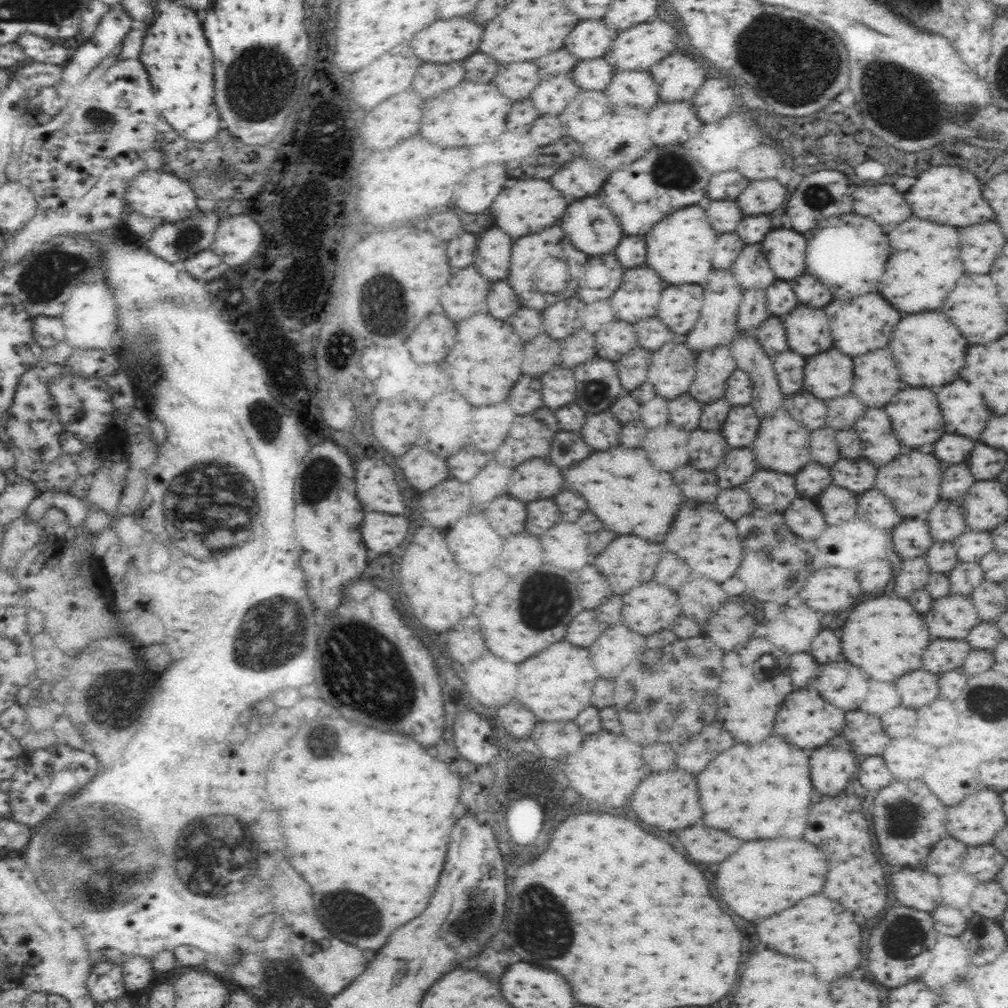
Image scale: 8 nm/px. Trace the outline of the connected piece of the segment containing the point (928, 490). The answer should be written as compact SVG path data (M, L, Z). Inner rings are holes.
M906 454L898 456L890 464L878 470L876 476L876 488L887 496L896 510L904 516L918 516L922 512L928 512L940 498L940 482L942 482L942 468L940 460L934 458L932 454ZM922 466L922 468L920 468Z

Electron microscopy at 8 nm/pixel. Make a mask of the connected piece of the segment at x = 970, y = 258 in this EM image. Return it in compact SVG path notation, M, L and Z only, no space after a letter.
M994 222L958 228L960 232L960 258L964 268L972 274L988 274L998 252L1006 244L1002 230Z

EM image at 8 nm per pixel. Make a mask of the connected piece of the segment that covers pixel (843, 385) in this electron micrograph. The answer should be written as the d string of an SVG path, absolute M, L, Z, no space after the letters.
M828 350L806 358L803 386L820 400L838 398L852 390L852 360L838 352Z

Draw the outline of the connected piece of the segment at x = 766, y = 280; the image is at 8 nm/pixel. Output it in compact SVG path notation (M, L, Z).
M761 243L745 246L732 264L732 275L746 290L766 289L778 280L768 267L766 252Z

